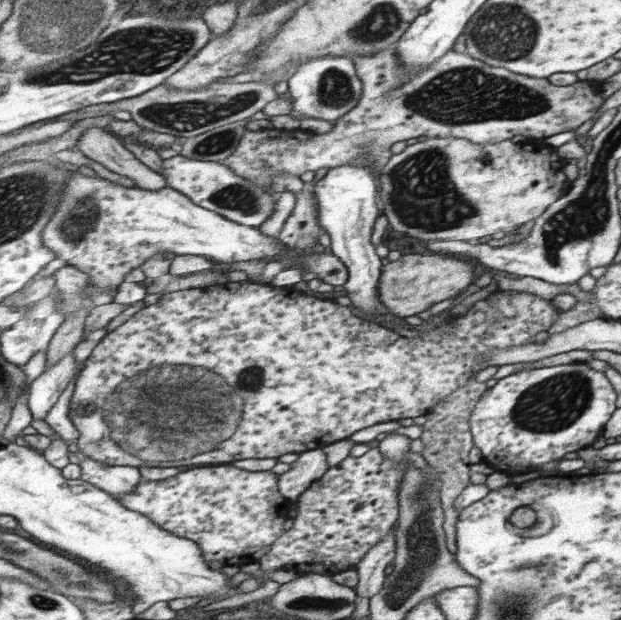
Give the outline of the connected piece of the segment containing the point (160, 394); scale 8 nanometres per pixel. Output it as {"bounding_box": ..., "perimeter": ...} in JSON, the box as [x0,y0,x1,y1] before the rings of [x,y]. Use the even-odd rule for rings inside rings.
{"bounding_box":[68,281,561,468],"perimeter":[[[245,281],[170,292],[164,294],[158,303],[137,311],[113,332],[108,332],[95,346],[85,361],[82,371],[76,375],[75,390],[71,397],[68,415],[80,432],[77,441],[78,454],[108,465],[137,468],[144,465],[168,465],[168,467],[178,465],[180,467],[180,465],[206,465],[206,463],[208,465],[212,463],[237,464],[244,459],[276,459],[286,453],[300,454],[311,448],[323,448],[354,435],[360,429],[366,429],[370,425],[376,425],[388,419],[394,421],[394,419],[404,419],[404,417],[413,418],[425,415],[438,401],[452,395],[458,388],[466,385],[471,377],[475,377],[479,371],[489,366],[481,361],[485,353],[493,352],[495,349],[529,344],[536,333],[550,329],[552,324],[558,321],[561,312],[552,300],[543,299],[532,293],[498,289],[487,298],[478,301],[465,315],[452,319],[451,330],[448,333],[429,330],[424,332],[423,336],[419,334],[416,337],[404,337],[397,335],[394,330],[362,318],[352,308],[342,307],[334,300],[316,299],[316,297],[306,297],[306,295],[296,295],[294,299],[290,299],[288,295],[280,295],[280,288],[270,283],[259,284],[254,281]]]}

